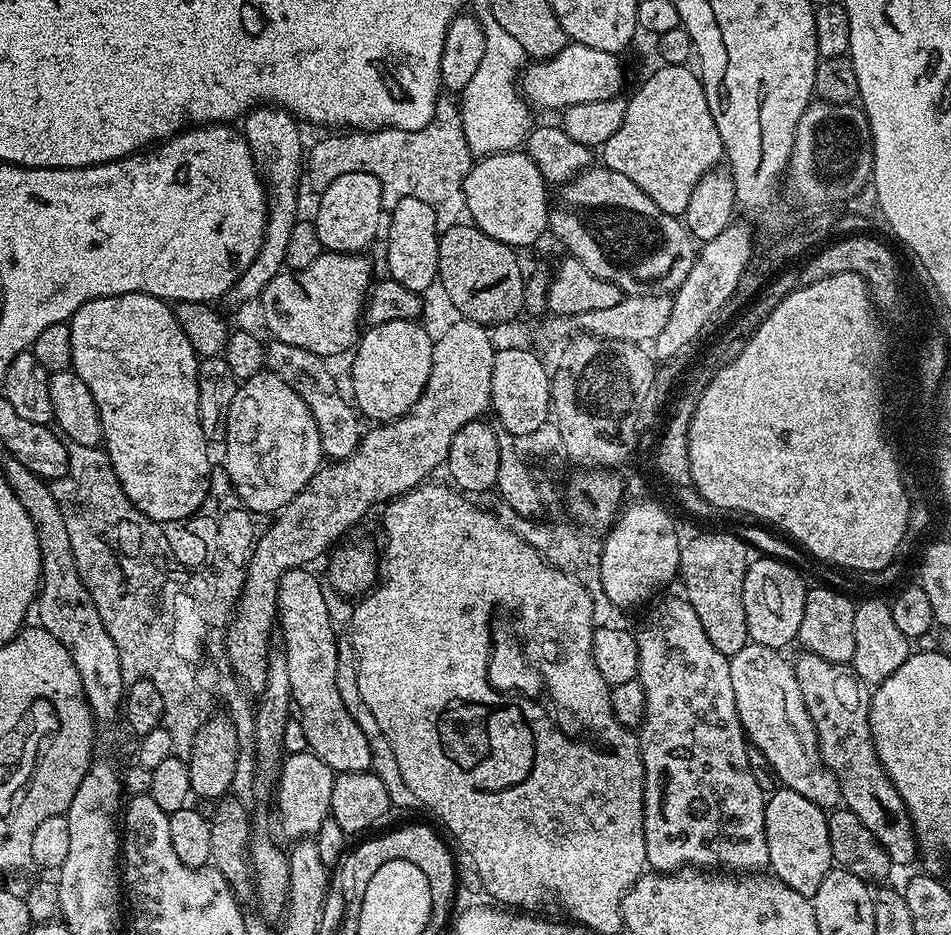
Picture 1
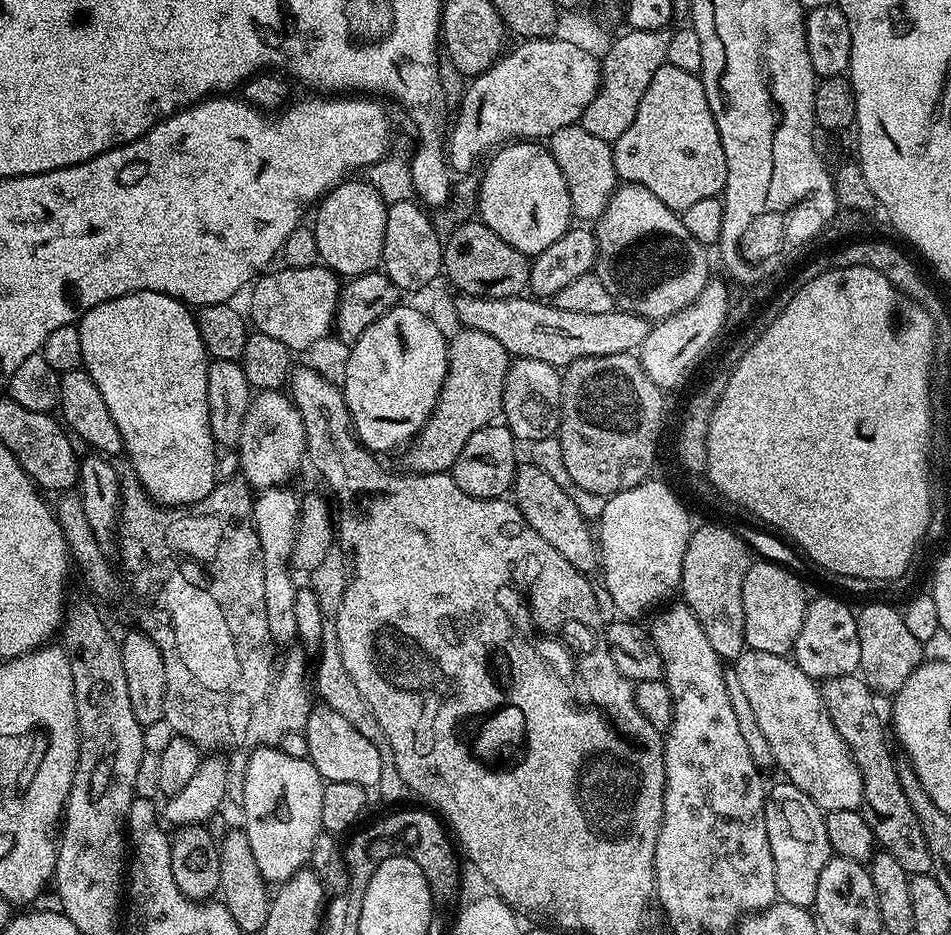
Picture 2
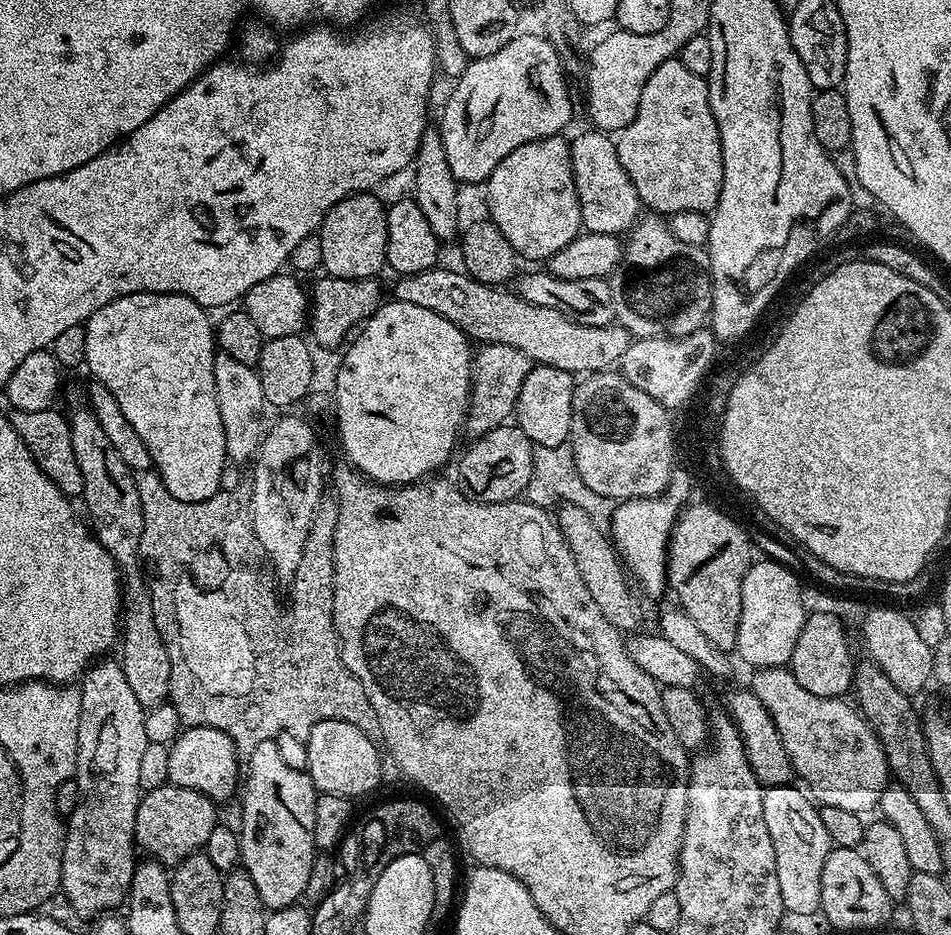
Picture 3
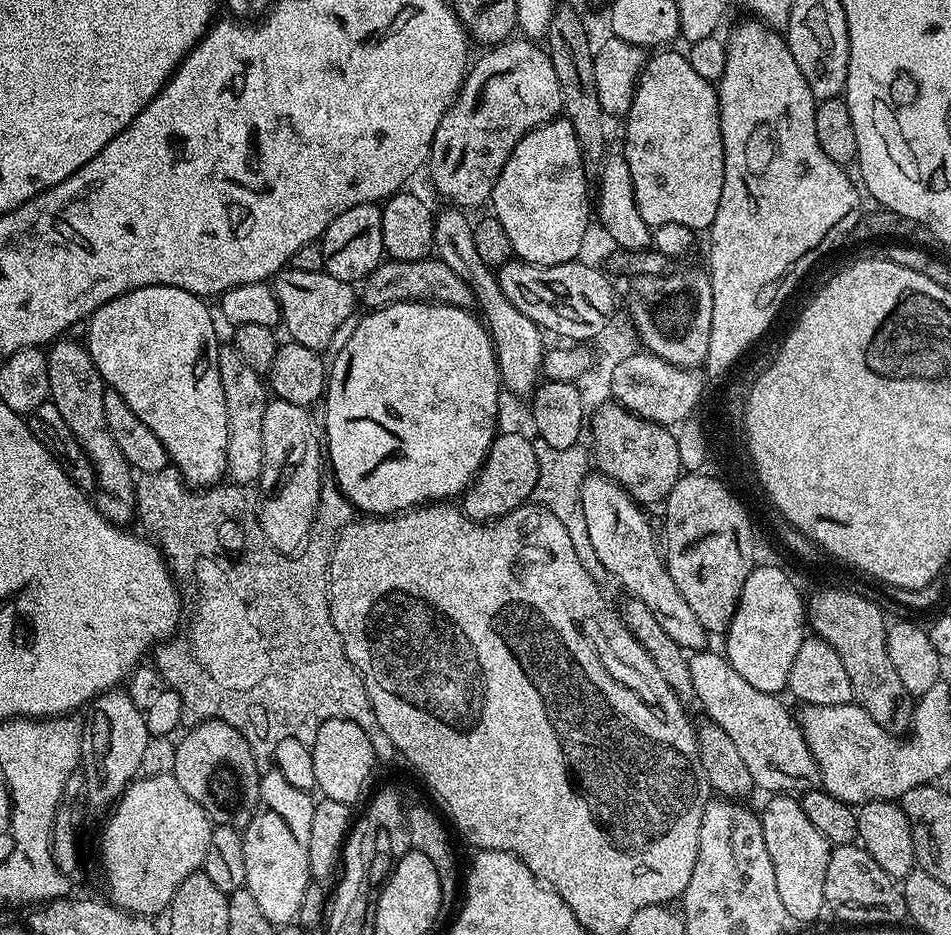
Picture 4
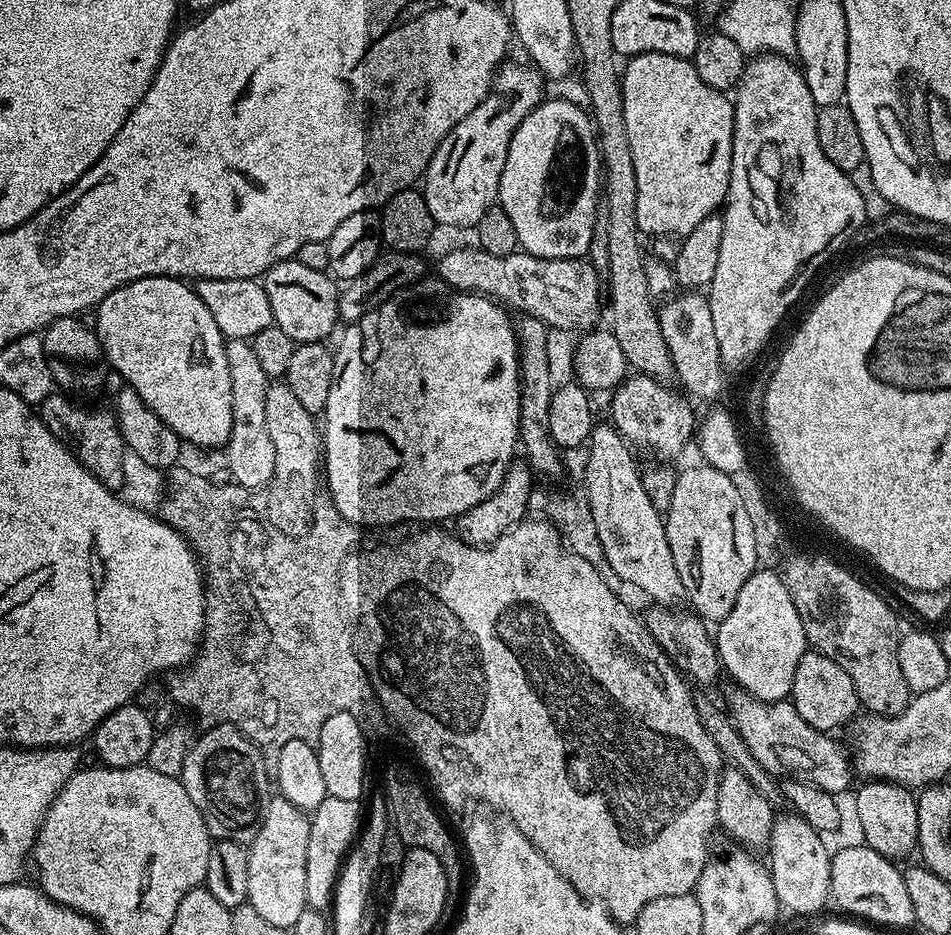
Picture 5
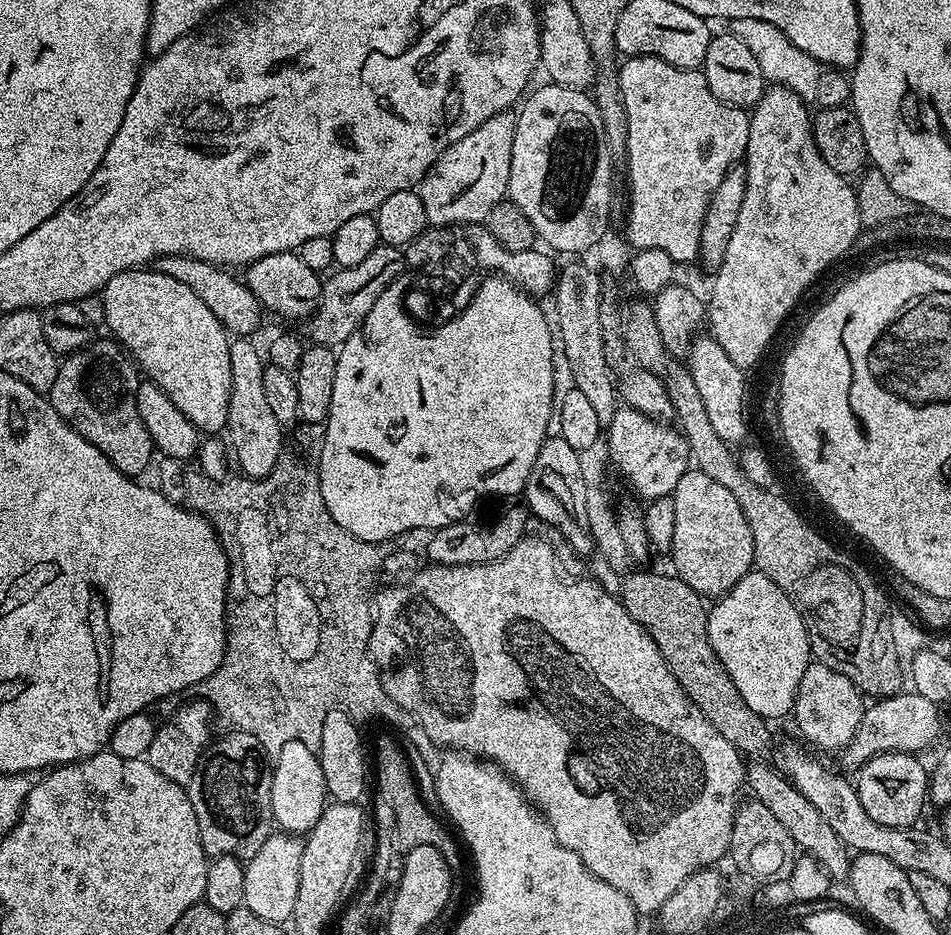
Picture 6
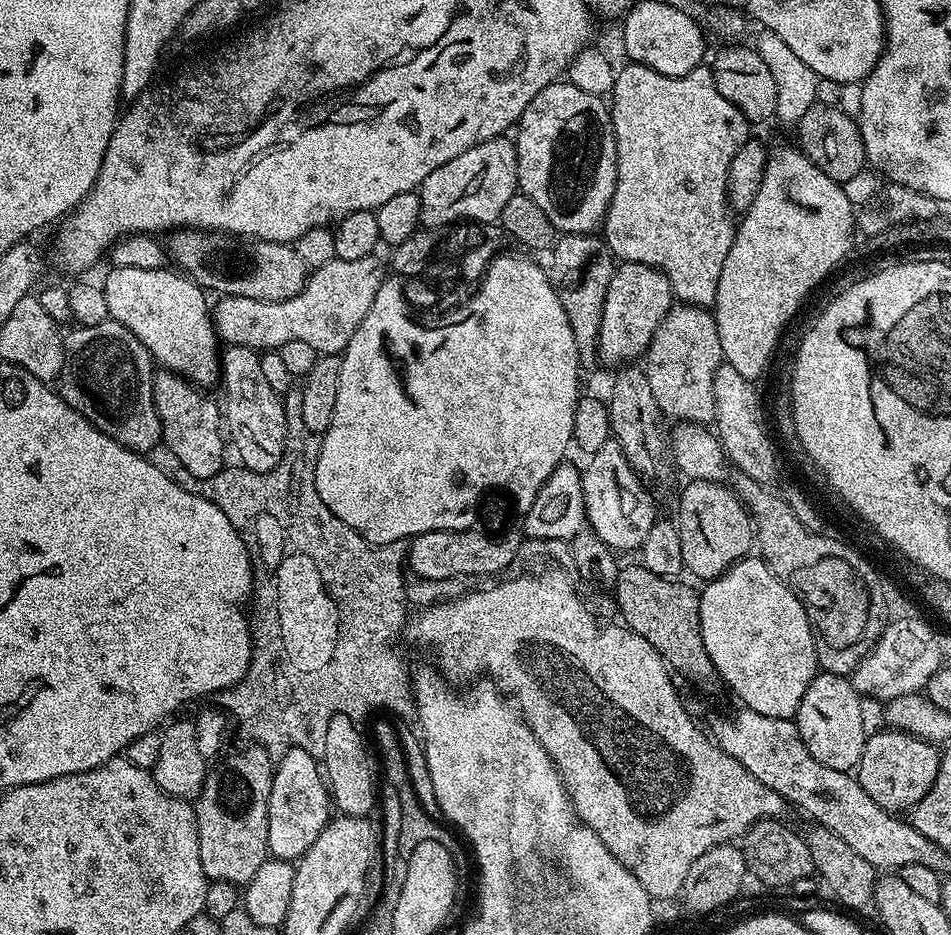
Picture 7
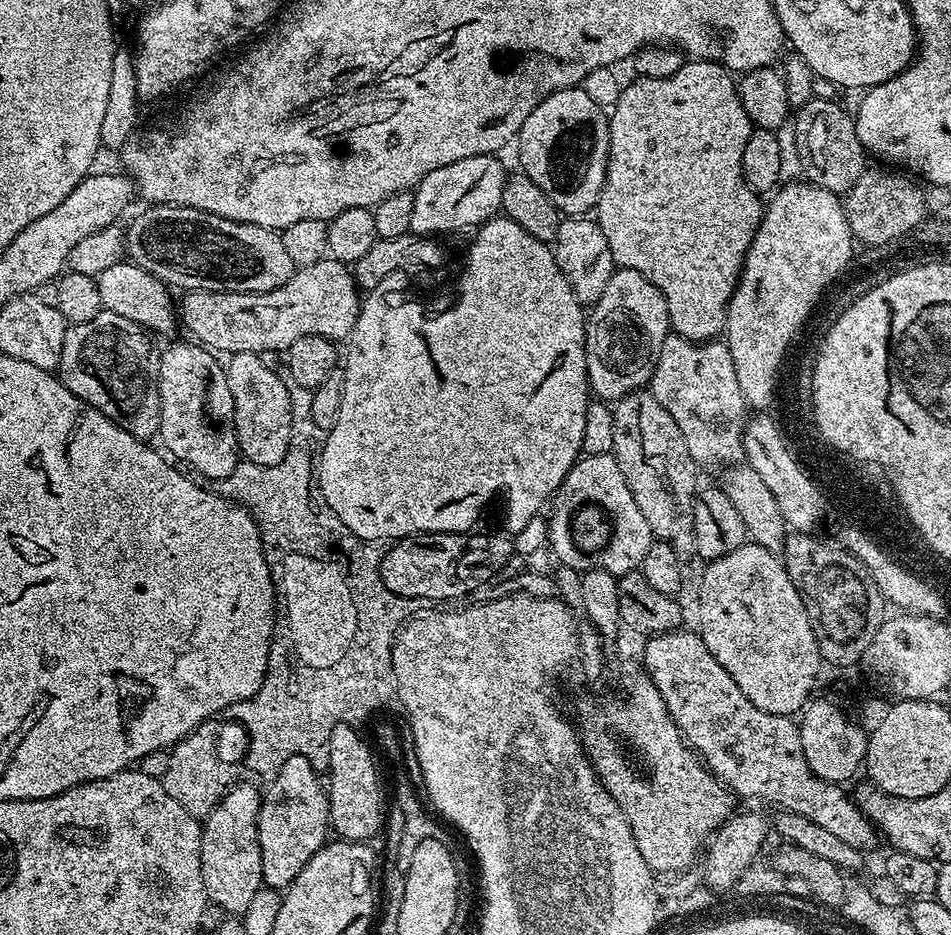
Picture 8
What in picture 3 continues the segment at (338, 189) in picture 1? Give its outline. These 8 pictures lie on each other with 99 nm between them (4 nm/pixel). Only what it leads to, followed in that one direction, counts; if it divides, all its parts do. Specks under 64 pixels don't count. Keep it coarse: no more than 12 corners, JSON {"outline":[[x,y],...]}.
{"outline":[[342,198],[318,235],[329,276],[366,280],[386,264],[385,201]]}

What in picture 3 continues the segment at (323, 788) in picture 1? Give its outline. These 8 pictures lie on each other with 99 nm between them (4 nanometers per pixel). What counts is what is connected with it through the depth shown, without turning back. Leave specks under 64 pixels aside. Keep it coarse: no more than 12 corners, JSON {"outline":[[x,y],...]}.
{"outline":[[275,740],[246,756],[243,871],[265,909],[303,897],[318,795]]}

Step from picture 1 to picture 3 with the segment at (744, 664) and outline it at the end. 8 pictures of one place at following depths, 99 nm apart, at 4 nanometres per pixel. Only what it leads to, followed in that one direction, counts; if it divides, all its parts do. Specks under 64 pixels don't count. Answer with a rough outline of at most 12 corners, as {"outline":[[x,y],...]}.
{"outline":[[787,667],[758,668],[793,773],[811,799],[861,814],[890,783],[886,754],[847,699]]}

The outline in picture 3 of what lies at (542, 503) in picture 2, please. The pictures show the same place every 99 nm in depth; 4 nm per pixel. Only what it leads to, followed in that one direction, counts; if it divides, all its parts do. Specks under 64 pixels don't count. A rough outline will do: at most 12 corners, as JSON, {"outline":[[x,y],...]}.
{"outline":[[587,509],[556,514],[586,590],[621,634],[641,627],[615,545]]}

